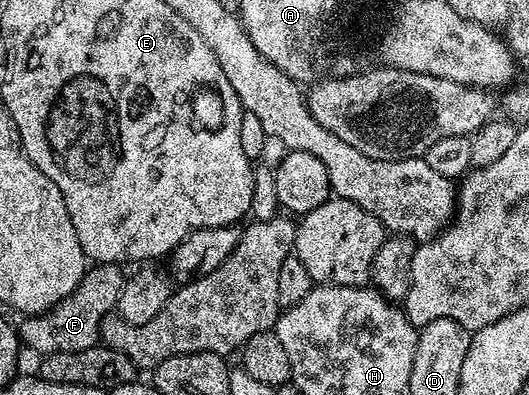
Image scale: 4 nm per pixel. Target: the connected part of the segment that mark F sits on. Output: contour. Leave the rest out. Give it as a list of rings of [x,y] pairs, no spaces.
[[[101,262],[85,269],[84,279],[78,284],[70,296],[66,296],[56,306],[51,306],[44,314],[34,314],[23,319],[24,323],[19,323],[18,333],[21,343],[32,350],[37,350],[37,355],[57,354],[58,352],[82,352],[86,348],[97,345],[100,342],[100,325],[107,314],[113,313],[118,304],[118,296],[122,296],[124,287],[125,271],[115,262]]]

